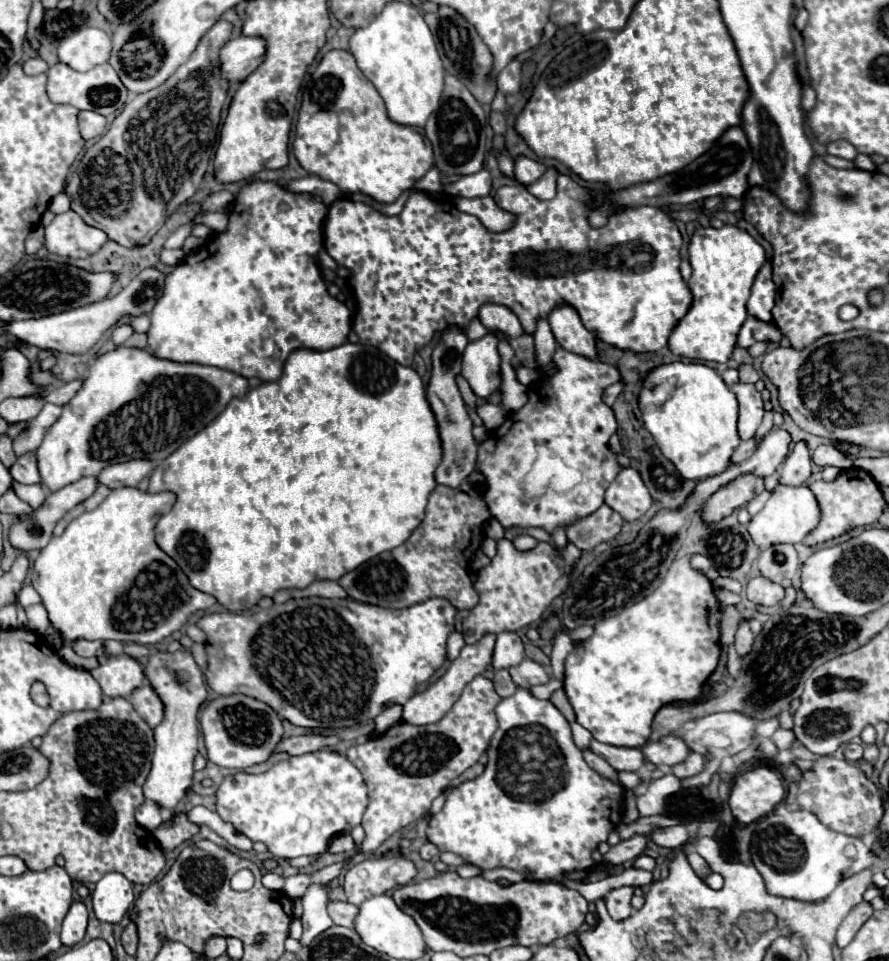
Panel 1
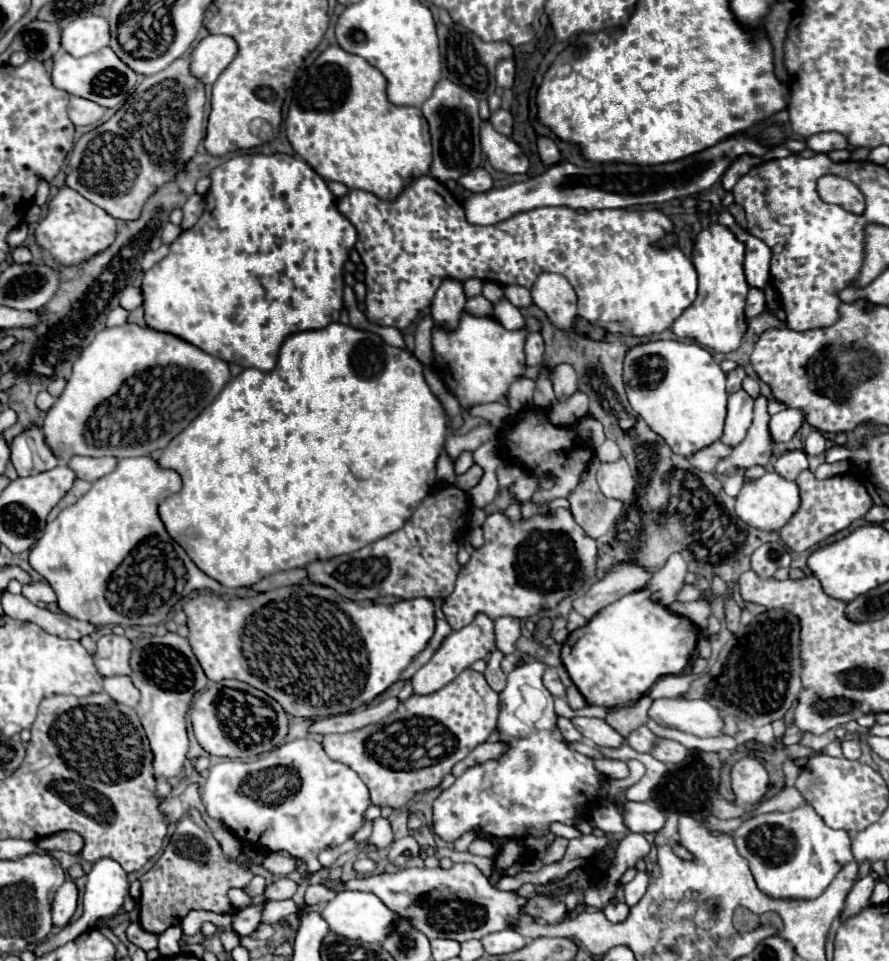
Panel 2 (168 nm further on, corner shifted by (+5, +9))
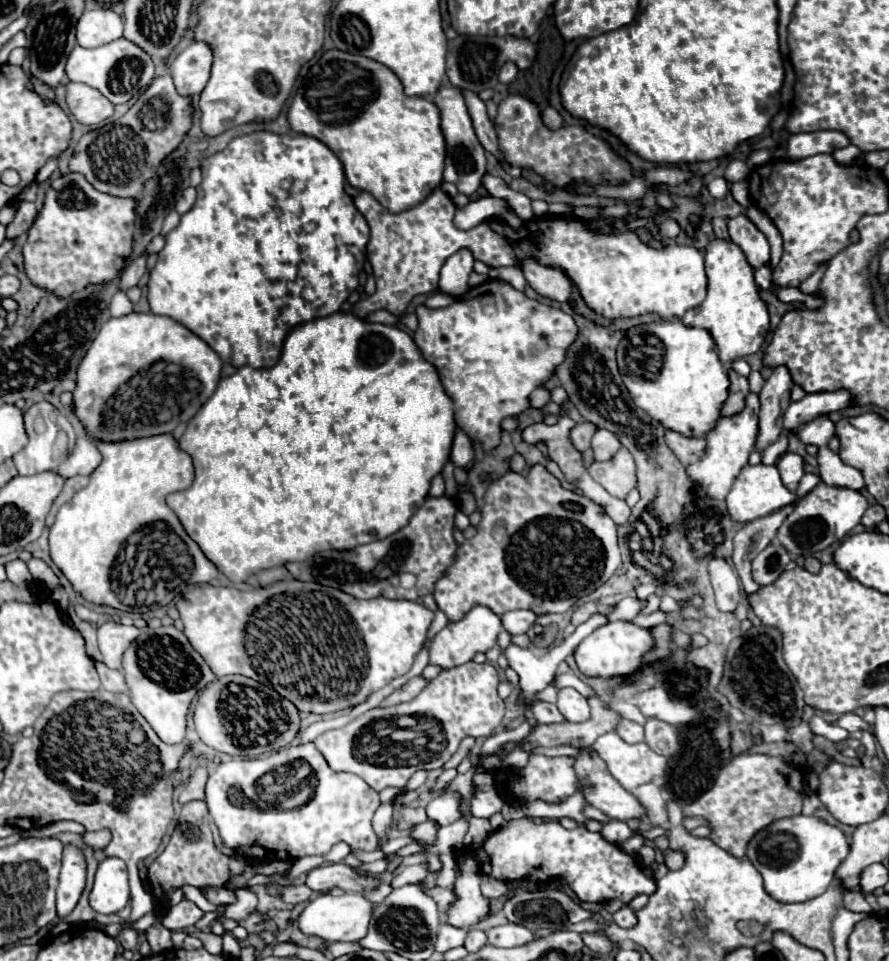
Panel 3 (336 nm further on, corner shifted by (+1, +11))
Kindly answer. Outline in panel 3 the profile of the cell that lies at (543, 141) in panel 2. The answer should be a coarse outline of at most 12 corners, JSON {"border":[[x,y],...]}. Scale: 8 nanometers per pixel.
{"border":[[553,107],[543,111],[543,123],[551,131],[563,127],[563,119]]}

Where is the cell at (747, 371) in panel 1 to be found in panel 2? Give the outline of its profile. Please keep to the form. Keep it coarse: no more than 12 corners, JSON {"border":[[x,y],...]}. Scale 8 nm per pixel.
{"border":[[741,367],[727,373],[727,391],[741,389],[745,371]]}

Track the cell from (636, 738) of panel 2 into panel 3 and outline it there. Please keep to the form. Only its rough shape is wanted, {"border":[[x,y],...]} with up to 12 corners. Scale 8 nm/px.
{"border":[[629,719],[619,721],[617,733],[627,743],[643,743],[645,729]]}

